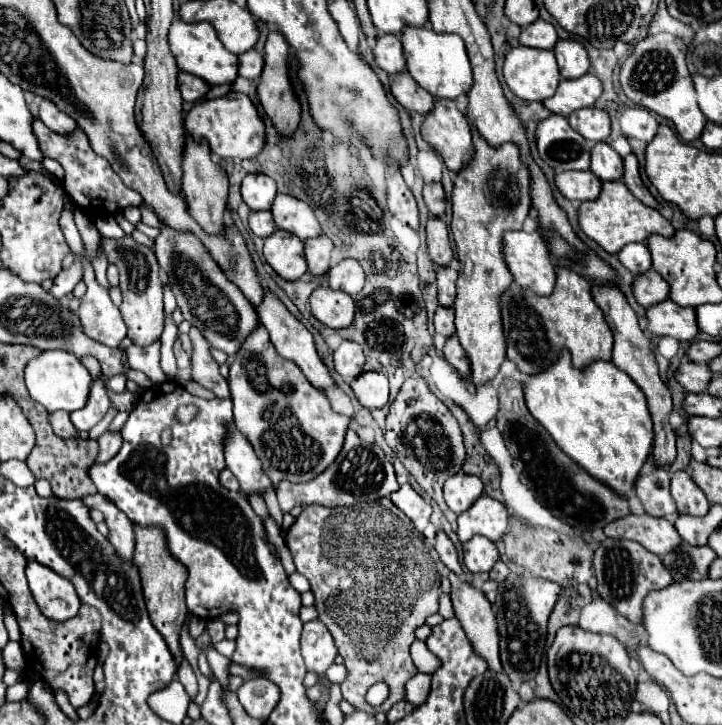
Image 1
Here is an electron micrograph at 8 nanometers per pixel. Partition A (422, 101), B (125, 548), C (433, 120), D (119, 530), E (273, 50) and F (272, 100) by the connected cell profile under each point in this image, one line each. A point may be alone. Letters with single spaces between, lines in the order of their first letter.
A
B D
C
E F

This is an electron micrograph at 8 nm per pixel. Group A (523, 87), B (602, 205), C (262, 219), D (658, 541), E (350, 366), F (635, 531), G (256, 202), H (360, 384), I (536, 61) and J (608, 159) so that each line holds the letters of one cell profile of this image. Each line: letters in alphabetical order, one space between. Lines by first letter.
A I
B
C
D F
E
G
H
J

